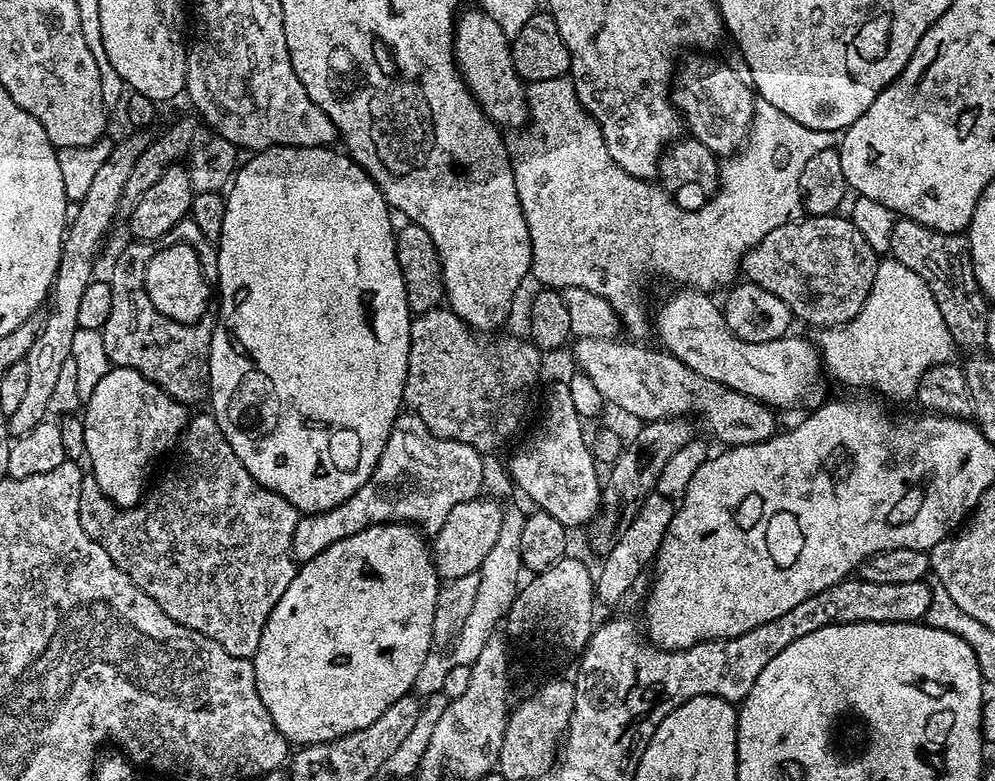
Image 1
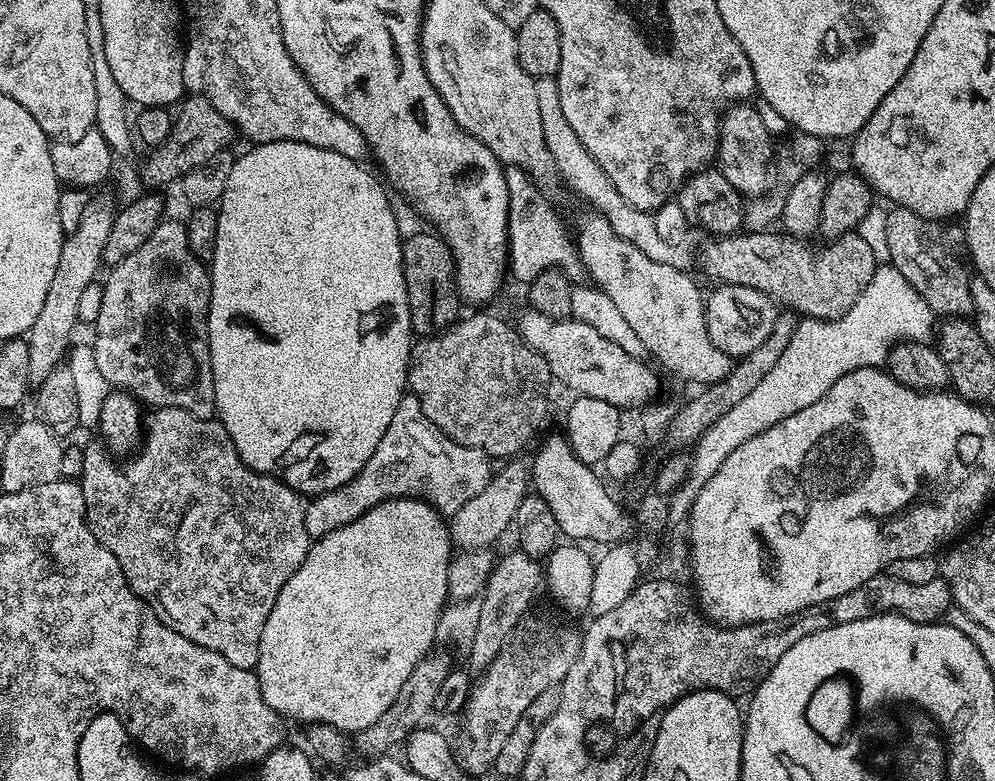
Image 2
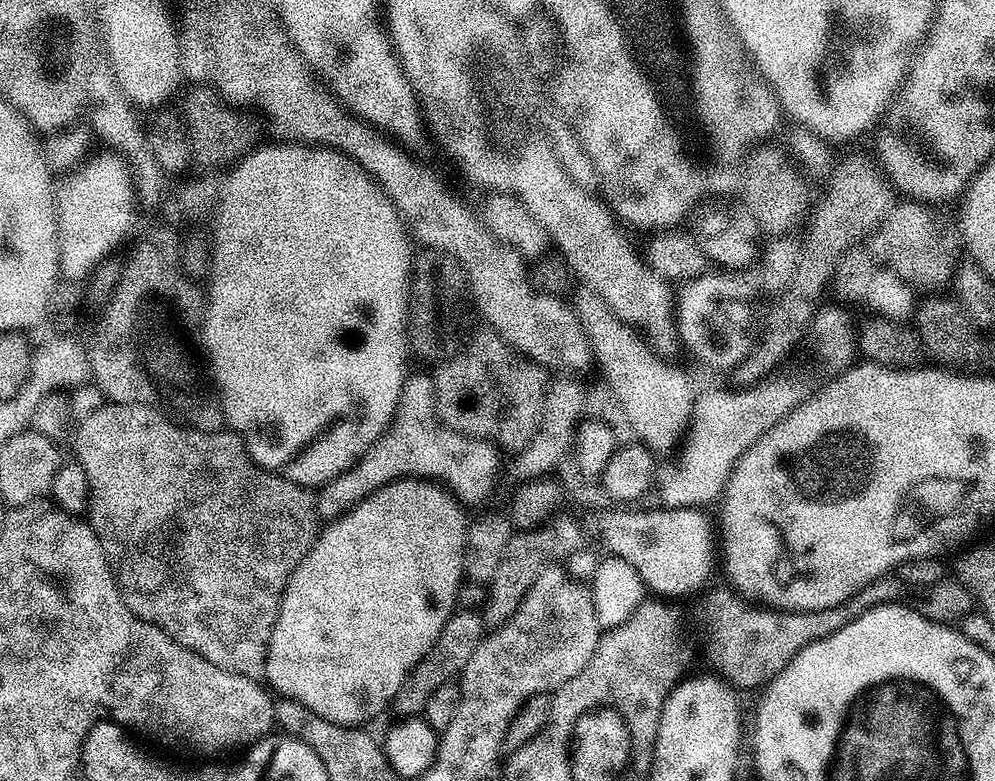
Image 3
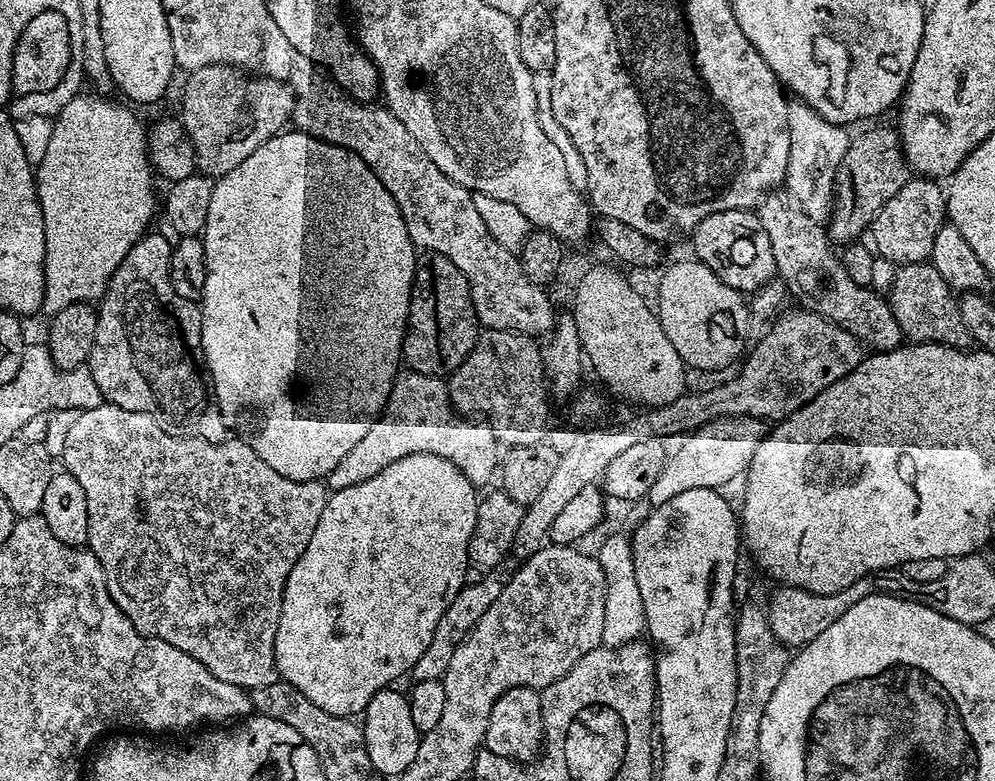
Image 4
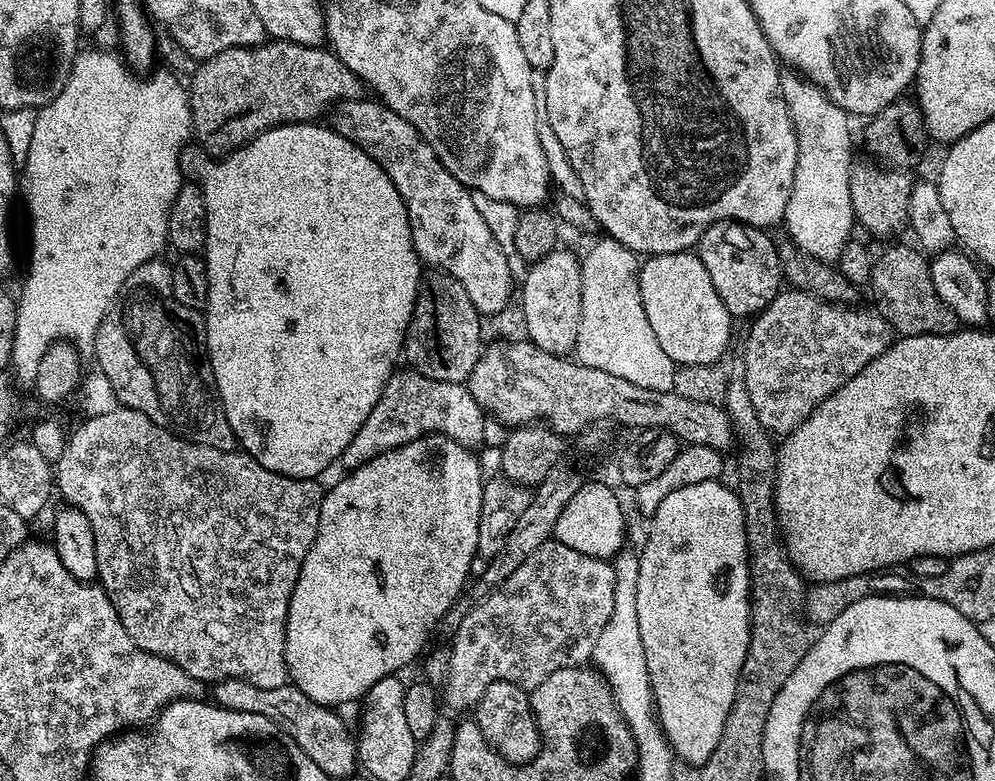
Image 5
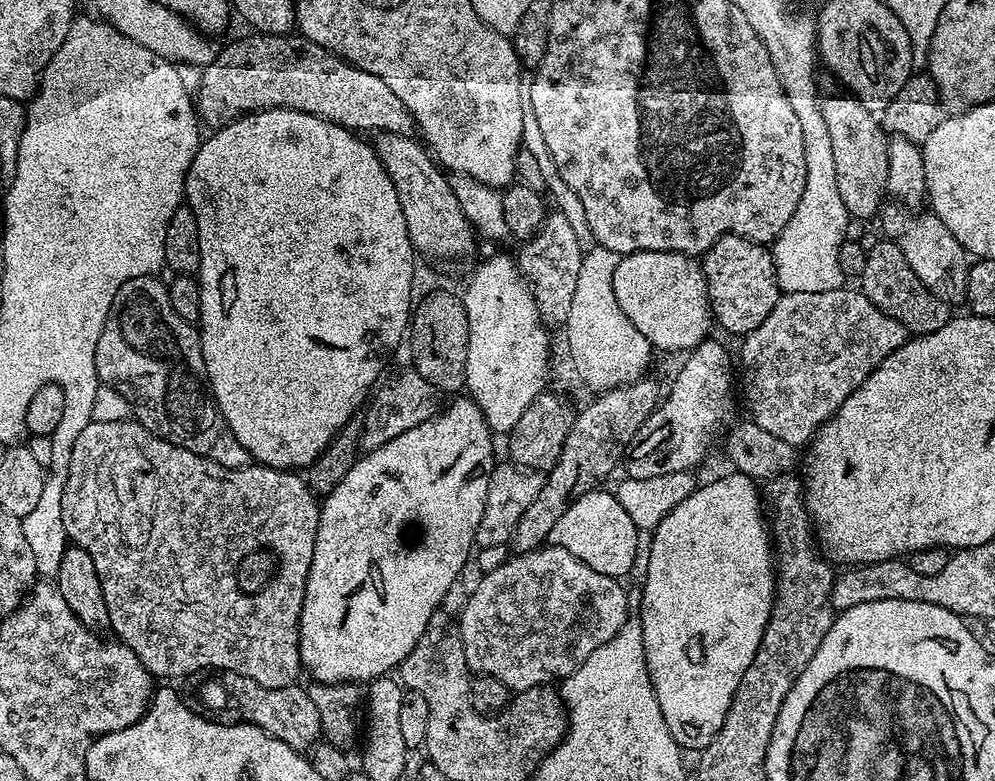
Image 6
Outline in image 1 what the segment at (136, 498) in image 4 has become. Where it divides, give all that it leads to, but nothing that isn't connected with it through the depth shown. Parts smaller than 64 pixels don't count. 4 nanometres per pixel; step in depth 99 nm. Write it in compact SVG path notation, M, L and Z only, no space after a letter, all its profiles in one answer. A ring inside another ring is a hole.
M211 414L193 415L189 419L188 426L178 441L178 452L181 452L181 456L180 461L176 464L176 469L166 473L157 482L156 489L154 489L154 484L144 499L132 508L118 510L116 504L110 502L106 498L106 494L102 494L95 478L90 474L85 475L82 482L82 494L78 498L78 522L82 522L82 530L86 530L86 534L90 534L90 538L94 538L94 542L98 542L98 546L102 546L102 550L106 550L106 554L110 554L113 562L146 595L154 598L154 602L158 602L158 606L162 606L162 610L166 610L166 614L170 614L170 618L174 618L174 622L178 622L198 634L206 634L206 638L218 642L218 646L222 646L222 650L226 650L226 654L251 658L256 655L258 642L262 642L262 630L270 618L270 610L274 610L274 606L278 606L278 598L282 598L282 594L286 594L286 586L290 586L290 582L296 576L298 564L292 555L292 543L294 542L294 526L298 526L301 513L297 512L296 507L290 502L286 502L286 498L282 498L282 494L258 483L250 474L250 470L246 470L246 466L242 466L242 462L238 462L238 454L234 454L234 450L230 450L230 442L226 442L226 434L222 434L215 416Z

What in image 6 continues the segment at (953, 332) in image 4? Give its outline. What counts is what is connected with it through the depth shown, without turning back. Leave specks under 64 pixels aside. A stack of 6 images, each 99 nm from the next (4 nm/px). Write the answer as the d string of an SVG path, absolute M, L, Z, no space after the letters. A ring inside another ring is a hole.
M881 239L881 244L867 249L868 257L862 274L858 277L859 291L864 293L878 310L882 310L890 318L899 320L909 333L925 336L931 332L942 330L950 319L949 305L944 304L927 288L922 286L918 274L910 270L910 262L906 262L906 254L891 240Z

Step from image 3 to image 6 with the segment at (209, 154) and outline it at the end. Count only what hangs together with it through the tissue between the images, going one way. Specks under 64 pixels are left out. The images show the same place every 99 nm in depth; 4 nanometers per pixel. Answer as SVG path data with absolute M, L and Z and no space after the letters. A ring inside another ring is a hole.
M251 34L236 40L233 44L221 47L214 62L203 69L200 76L200 93L194 96L196 111L209 129L224 128L226 125L248 116L252 112L265 112L275 108L289 108L320 116L343 128L359 130L361 133L374 128L375 133L393 132L399 136L412 136L417 131L416 119L402 106L402 98L374 74L356 68L346 60L318 46L312 40L299 34Z

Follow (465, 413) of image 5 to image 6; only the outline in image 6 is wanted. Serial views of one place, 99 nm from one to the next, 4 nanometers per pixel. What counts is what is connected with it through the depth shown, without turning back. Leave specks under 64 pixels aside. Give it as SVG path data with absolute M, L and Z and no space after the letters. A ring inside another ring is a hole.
M415 370L400 372L393 380L387 380L385 379L375 389L370 405L362 416L364 429L360 435L359 447L364 452L373 452L378 450L378 446L386 446L390 438L398 438L398 434L406 434L406 430L434 418L442 408L441 391L432 386L430 382L426 382L426 379Z

